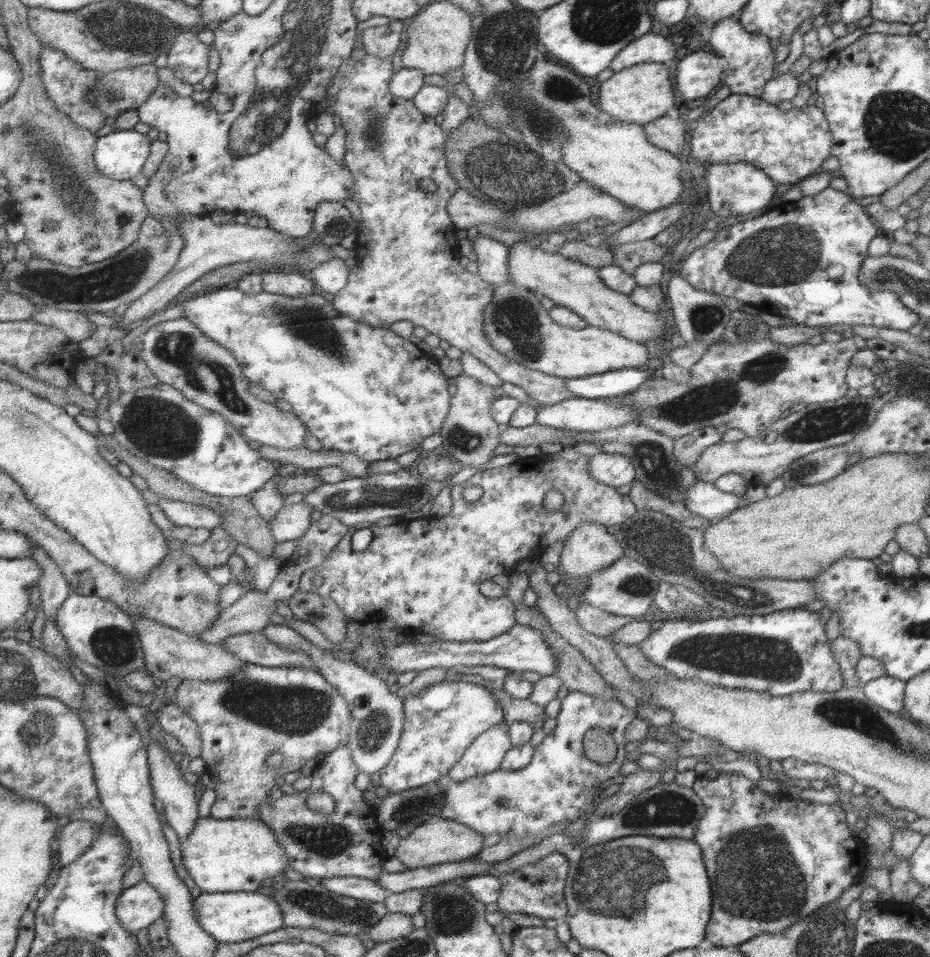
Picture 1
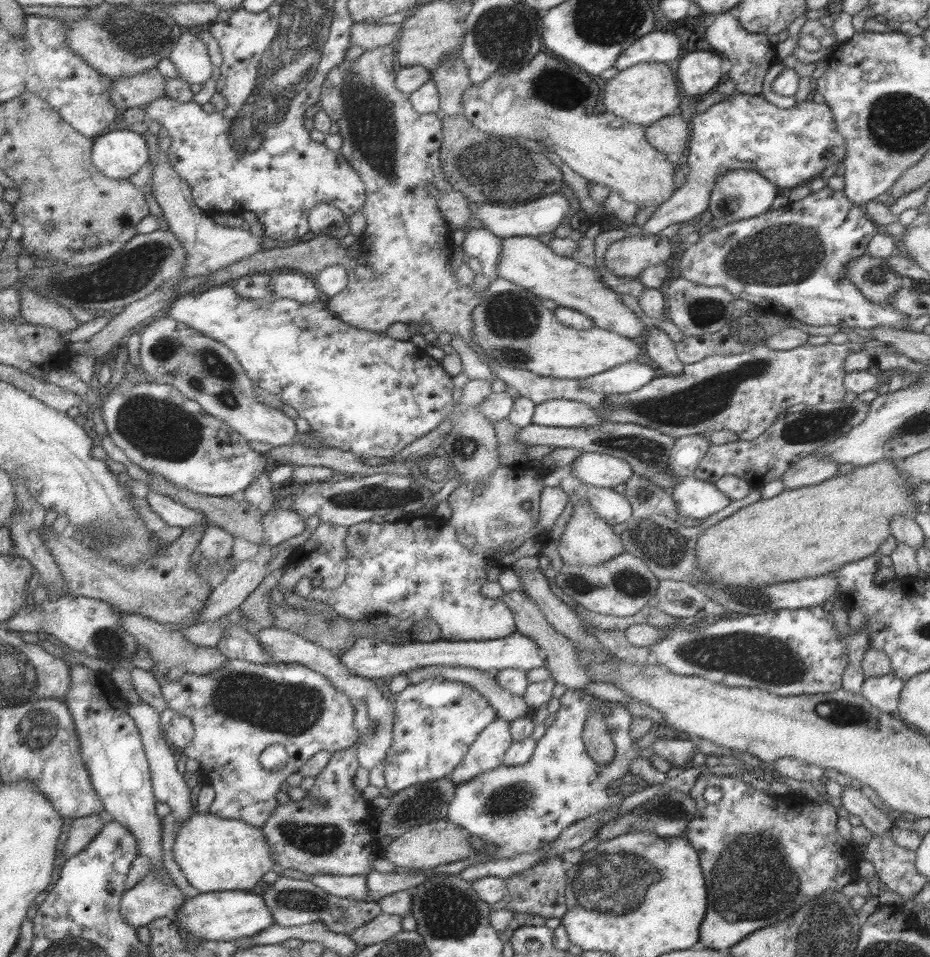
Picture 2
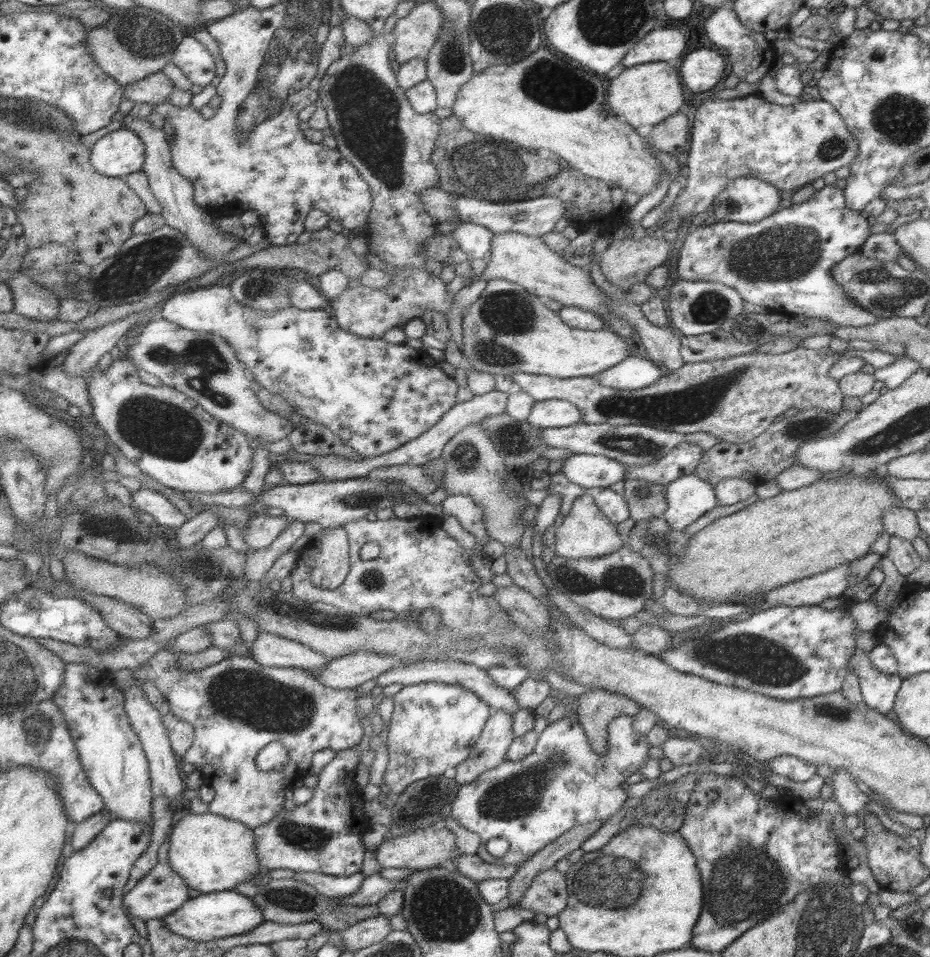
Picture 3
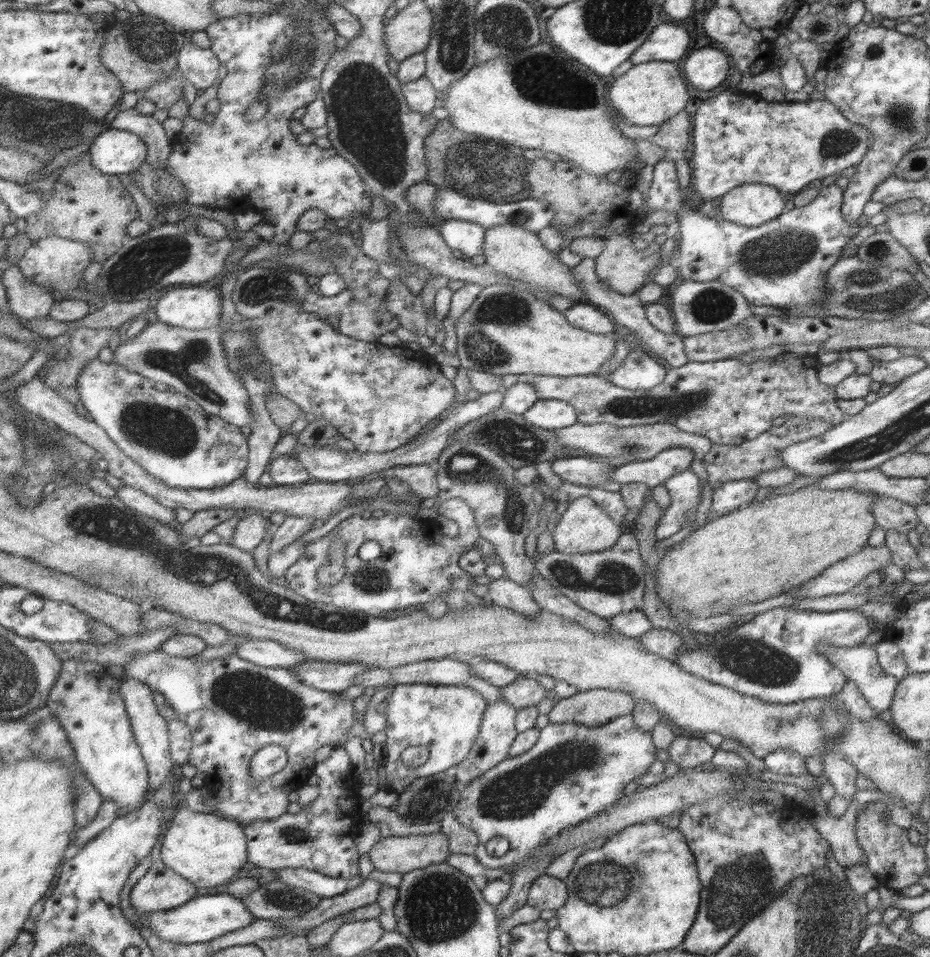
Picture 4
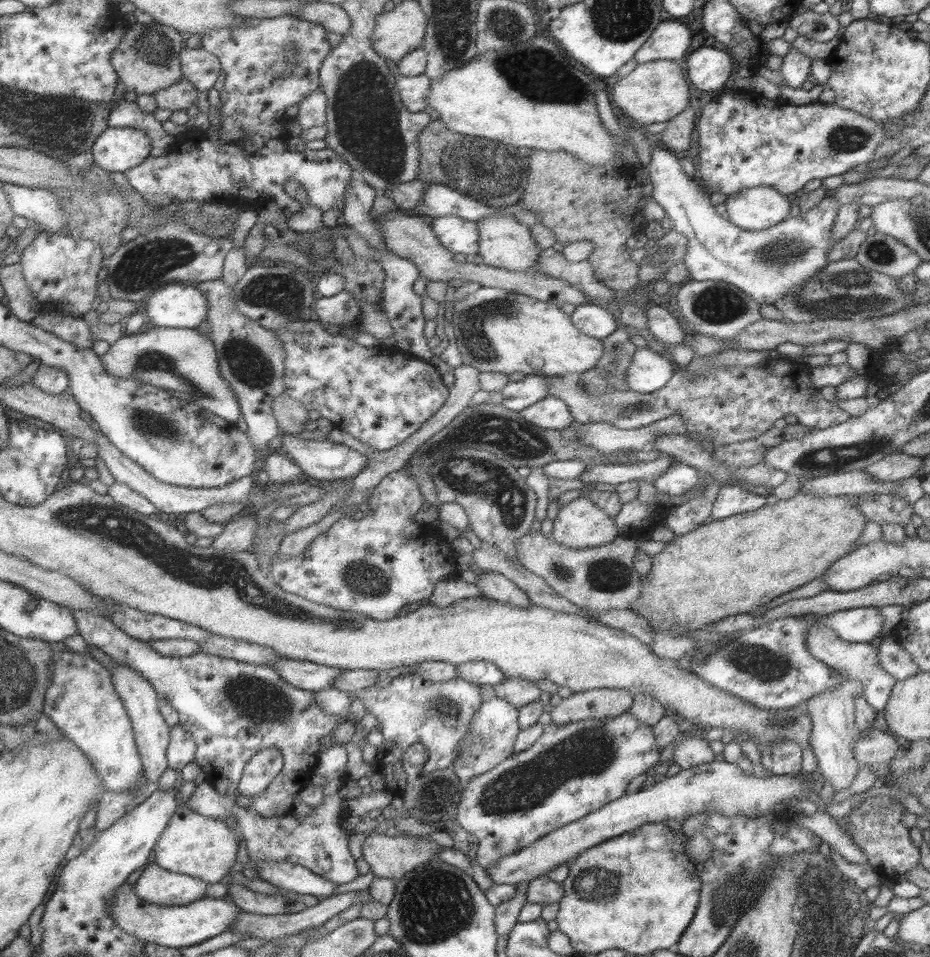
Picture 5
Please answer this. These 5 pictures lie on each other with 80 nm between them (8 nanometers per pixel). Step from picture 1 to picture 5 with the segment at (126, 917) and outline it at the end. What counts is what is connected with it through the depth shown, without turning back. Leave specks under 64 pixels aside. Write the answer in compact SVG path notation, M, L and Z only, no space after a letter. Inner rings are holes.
M151 863L142 870L134 889L141 902L170 908L205 897L208 885L200 878L171 872Z

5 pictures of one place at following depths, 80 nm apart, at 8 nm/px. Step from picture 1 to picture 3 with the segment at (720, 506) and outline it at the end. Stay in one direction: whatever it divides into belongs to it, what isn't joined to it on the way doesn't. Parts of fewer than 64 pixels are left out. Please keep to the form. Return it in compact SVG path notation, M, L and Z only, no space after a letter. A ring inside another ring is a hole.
M694 472L665 485L666 507L658 516L671 530L684 528L716 506L713 487Z

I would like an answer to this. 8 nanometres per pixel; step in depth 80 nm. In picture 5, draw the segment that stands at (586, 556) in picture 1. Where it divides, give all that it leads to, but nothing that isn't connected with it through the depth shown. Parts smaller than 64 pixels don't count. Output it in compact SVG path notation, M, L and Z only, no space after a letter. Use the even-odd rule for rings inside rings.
M585 496L567 502L552 520L551 537L562 547L601 546L613 541L617 535L611 517Z

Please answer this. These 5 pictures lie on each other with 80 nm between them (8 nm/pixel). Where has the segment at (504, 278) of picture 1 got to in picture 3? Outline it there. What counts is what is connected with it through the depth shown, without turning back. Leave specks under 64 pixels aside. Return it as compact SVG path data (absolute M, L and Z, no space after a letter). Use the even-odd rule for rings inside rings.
M463 222L457 224L450 235L457 242L459 250L466 254L469 261L479 258L486 264L490 255L490 239L493 238L490 231L479 224Z

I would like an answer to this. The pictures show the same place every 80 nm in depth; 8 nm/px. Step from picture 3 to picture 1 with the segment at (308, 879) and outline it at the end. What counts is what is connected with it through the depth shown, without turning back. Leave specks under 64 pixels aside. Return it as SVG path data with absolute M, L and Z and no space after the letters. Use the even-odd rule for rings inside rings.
M331 877L318 879L319 884L339 896L381 903L389 894L373 879L359 877Z

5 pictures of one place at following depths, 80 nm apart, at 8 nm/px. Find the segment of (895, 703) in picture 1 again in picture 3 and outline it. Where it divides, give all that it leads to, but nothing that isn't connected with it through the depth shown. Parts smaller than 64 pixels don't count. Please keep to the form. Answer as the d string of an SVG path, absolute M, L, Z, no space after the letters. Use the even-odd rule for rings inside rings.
M853 652L847 664L847 671L857 677L865 706L883 715L892 710L902 682L899 677L875 670L869 664L869 656L865 652Z

